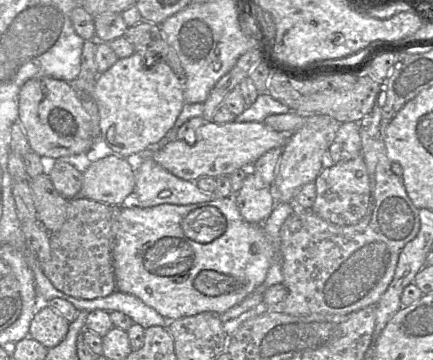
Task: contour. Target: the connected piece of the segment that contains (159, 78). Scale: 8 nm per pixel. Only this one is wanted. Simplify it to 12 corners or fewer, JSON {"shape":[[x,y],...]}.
{"shape":[[148,53],[94,83],[106,144],[134,160],[174,126],[184,87]]}

